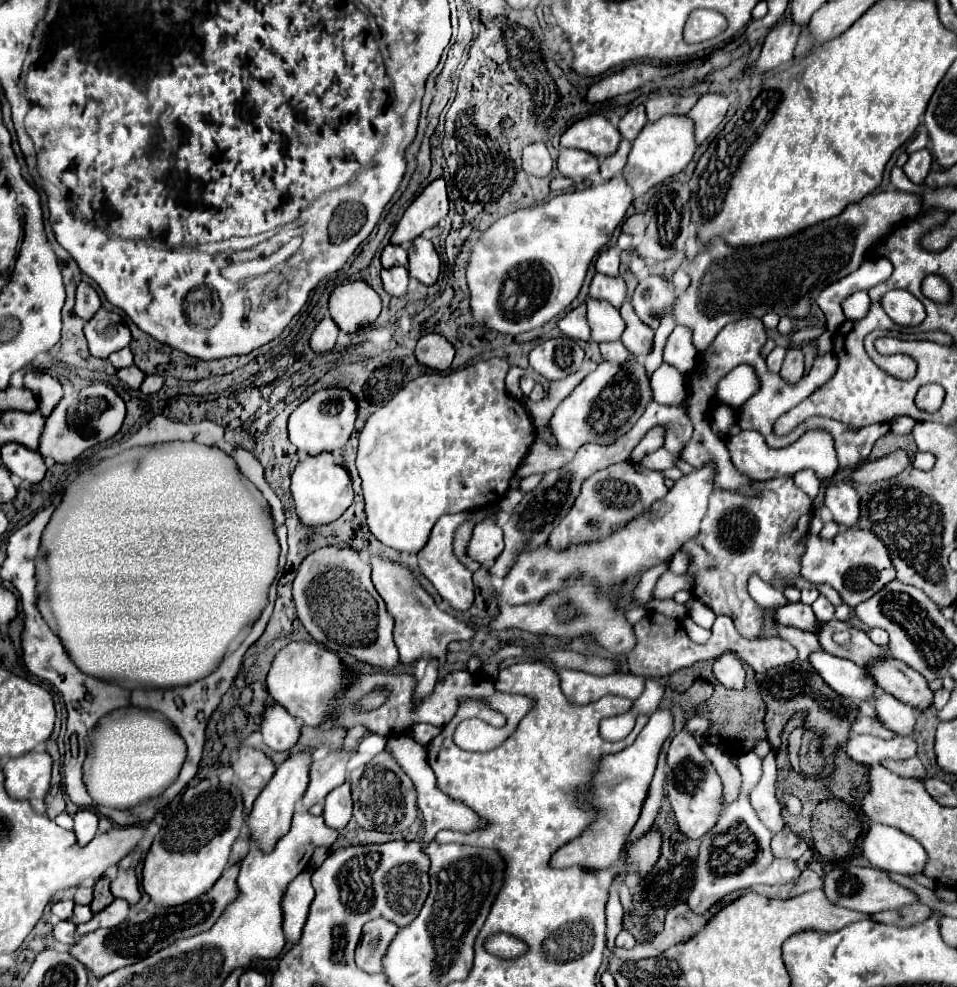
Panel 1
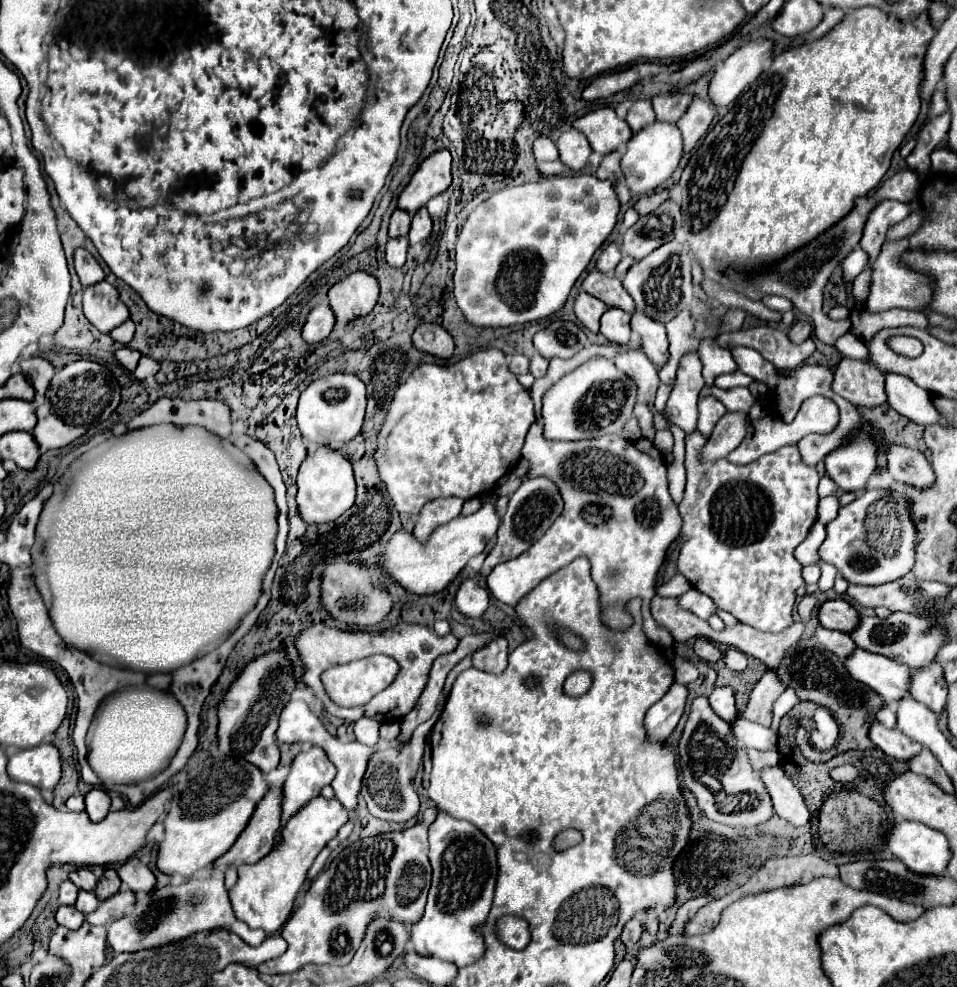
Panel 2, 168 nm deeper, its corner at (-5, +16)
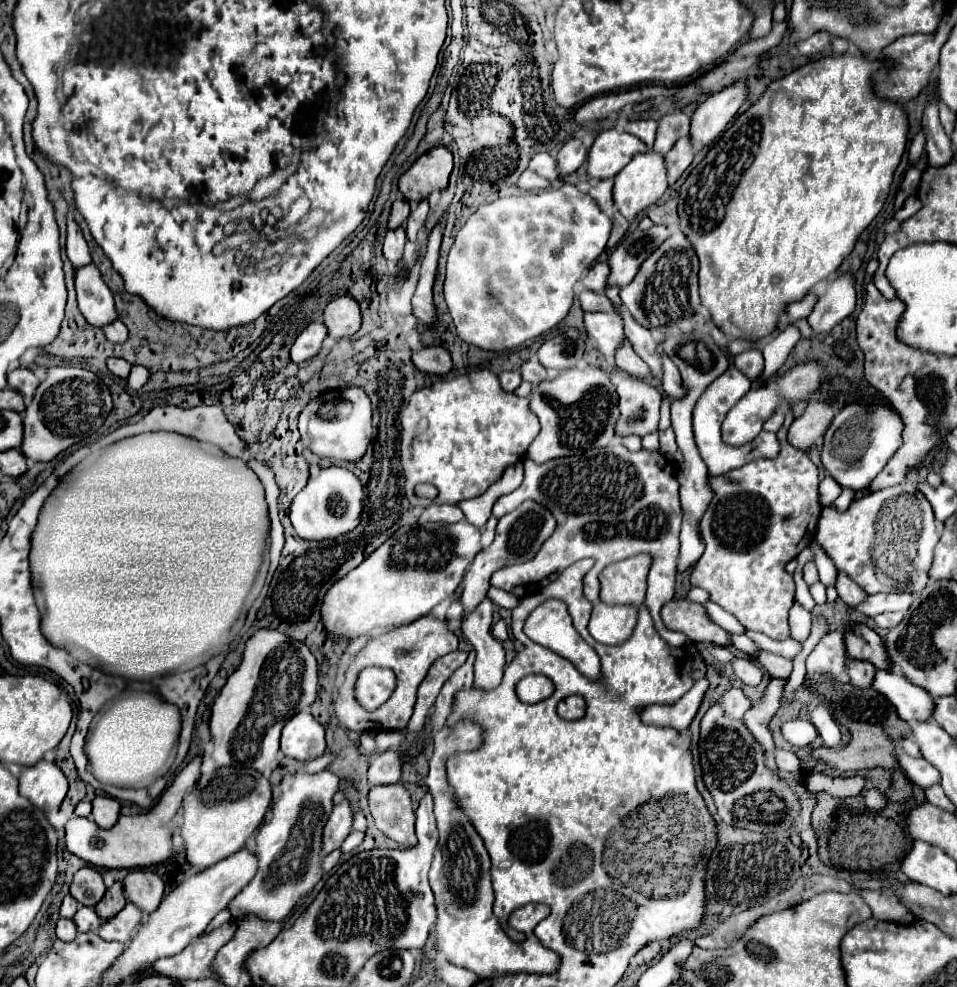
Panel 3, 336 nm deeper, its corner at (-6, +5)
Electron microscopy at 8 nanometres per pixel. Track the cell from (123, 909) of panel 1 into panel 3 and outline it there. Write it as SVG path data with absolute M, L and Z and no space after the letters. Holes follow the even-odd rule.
M127 903L113 919L103 921L97 933L99 933L99 937L103 937L107 941L115 939L115 941L127 943L131 933L133 933L133 929L139 925L141 917L143 917L143 913L133 903Z

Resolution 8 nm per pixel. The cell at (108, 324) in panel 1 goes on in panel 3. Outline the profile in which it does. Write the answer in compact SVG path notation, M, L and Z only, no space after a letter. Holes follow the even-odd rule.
M95 263L75 269L75 291L79 311L83 313L85 319L89 319L91 325L103 327L105 323L117 319L113 295L105 281L101 279L101 273L95 267Z

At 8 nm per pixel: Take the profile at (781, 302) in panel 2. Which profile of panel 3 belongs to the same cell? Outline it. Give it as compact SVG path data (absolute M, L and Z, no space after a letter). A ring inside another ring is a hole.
M811 291L811 293L807 293L805 299L787 305L787 315L789 315L789 319L791 319L791 321L807 319L809 313L811 313L811 309L813 309L813 305L815 305L815 301L817 301L817 297L815 297L815 293Z

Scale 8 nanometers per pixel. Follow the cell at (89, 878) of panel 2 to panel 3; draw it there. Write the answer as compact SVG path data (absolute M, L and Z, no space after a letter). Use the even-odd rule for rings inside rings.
M83 867L75 873L73 877L73 883L71 883L71 895L81 903L81 905L87 905L87 907L95 907L101 897L105 895L105 883L103 883L103 877L97 869L93 867Z

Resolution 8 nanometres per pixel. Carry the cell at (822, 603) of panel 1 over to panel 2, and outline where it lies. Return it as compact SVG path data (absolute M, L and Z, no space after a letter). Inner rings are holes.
M820 560L820 562L818 562L818 566L821 571L820 582L818 582L820 590L822 590L822 592L826 592L826 590L832 590L837 574L836 568L824 562L823 560Z

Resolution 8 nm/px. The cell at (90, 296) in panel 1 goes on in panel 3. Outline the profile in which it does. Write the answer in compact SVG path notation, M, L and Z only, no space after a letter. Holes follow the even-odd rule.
M67 217L67 257L71 259L73 267L81 267L81 265L91 263L87 243L85 243L83 233L73 217Z

